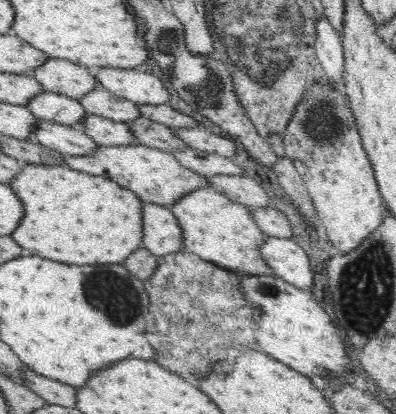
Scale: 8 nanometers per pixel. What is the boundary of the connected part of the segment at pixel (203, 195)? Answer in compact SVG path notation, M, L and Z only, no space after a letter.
M208 186L181 196L170 208L180 225L184 250L234 274L276 277L259 251L266 234L256 225L250 207L230 200Z

